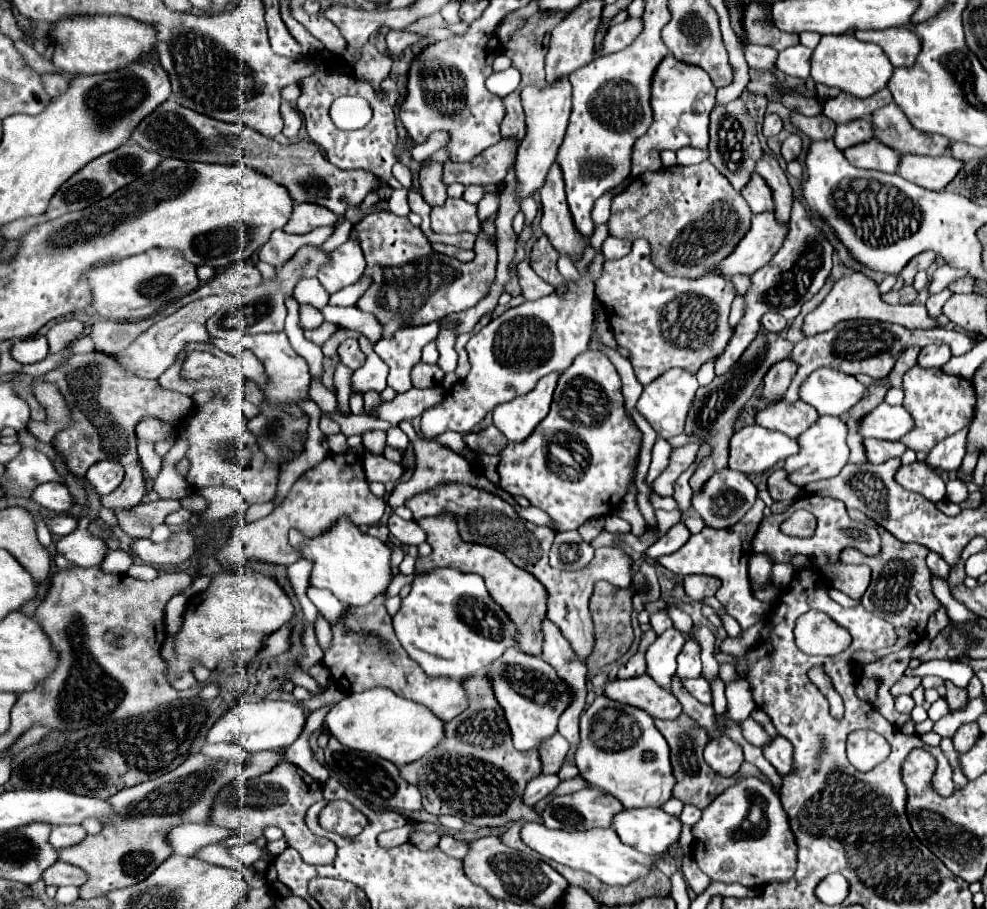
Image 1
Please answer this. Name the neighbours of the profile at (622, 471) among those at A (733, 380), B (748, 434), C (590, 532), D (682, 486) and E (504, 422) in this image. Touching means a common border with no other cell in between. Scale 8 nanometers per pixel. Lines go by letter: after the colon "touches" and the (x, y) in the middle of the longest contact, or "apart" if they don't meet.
A: apart
B: apart
C: touches (589, 519)
D: apart
E: touches (542, 418)

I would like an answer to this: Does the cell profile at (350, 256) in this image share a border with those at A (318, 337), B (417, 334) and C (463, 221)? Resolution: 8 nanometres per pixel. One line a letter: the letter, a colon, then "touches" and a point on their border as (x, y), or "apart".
A: apart
B: apart
C: apart

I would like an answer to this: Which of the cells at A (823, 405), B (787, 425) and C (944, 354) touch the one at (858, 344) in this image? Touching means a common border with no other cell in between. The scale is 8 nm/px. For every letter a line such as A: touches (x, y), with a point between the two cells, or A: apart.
A: touches (821, 367)
B: touches (790, 401)
C: touches (939, 344)

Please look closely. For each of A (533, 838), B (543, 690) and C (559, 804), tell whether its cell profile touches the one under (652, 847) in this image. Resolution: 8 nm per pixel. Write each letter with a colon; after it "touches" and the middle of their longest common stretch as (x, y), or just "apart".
A: touches (631, 845)
B: apart
C: touches (614, 816)

